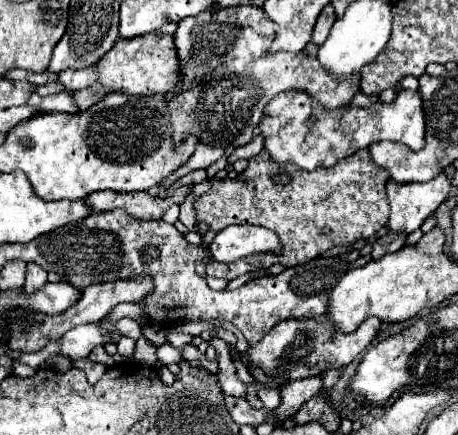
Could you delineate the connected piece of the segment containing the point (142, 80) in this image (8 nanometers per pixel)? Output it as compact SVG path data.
M151 32L147 36L135 36L131 40L117 40L111 52L107 52L107 56L103 56L103 60L95 64L95 68L95 84L73 94L73 100L81 110L91 108L111 92L123 92L129 96L153 96L169 92L171 88L175 88L179 60L175 60L173 36L155 36L155 32Z

